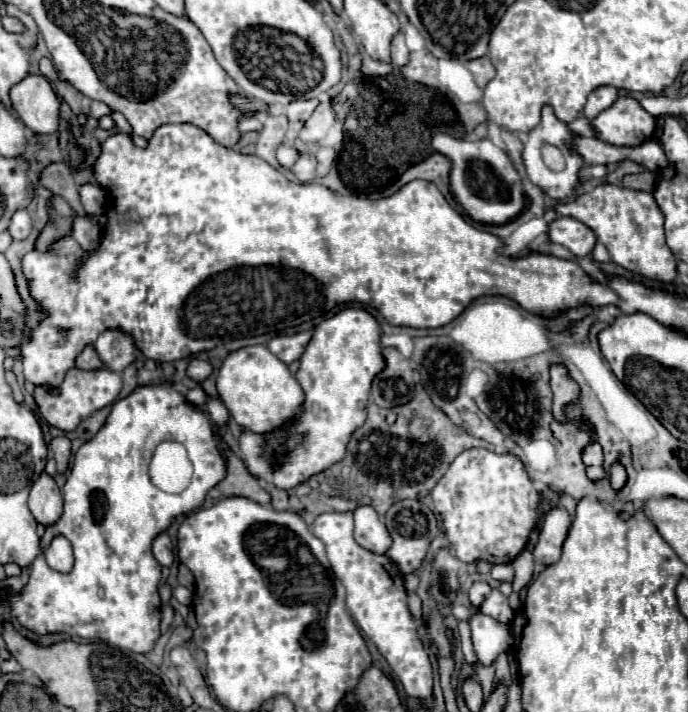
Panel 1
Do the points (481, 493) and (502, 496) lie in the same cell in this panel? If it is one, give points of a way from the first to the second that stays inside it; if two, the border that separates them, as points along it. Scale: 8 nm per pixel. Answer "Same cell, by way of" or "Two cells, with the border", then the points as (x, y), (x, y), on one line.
Same cell, by way of (491, 500)

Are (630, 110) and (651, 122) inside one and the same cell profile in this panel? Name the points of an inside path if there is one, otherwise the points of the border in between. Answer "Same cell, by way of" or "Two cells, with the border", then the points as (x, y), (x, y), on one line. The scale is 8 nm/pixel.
Same cell, by way of (643, 125)

